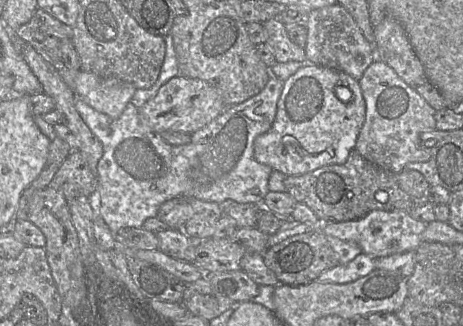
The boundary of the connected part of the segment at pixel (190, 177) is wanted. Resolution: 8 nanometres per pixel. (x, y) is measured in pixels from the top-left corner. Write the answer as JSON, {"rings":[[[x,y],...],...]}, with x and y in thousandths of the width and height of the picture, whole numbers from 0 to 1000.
{"rings":[[[361,107],[354,126],[356,175],[339,248],[322,273],[294,273],[257,362],[242,368],[175,304],[162,316],[177,368],[222,448],[222,475],[210,503],[214,663],[242,715],[270,696],[305,699],[320,669],[339,666],[348,626],[378,604],[464,623],[503,613],[514,626],[564,629],[581,586],[618,589],[618,540],[555,497],[546,463],[551,423],[579,405],[594,368],[613,255],[594,236],[585,233],[557,288],[490,328],[449,383],[413,411],[410,436],[402,445],[367,445],[343,411],[324,405],[302,377],[296,331],[330,301],[359,252],[387,230],[374,120]]]}

